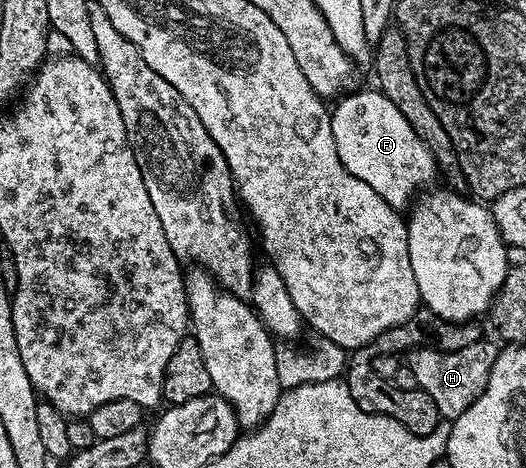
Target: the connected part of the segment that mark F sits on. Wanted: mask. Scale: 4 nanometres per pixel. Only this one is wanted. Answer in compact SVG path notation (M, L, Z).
M372 89L365 93L352 93L349 97L341 96L335 102L336 109L334 105L331 110L338 159L342 159L350 175L374 187L390 207L404 211L421 190L433 184L432 176L438 173L436 160L426 143L414 135L414 127L406 123L402 111L398 111L384 93Z

